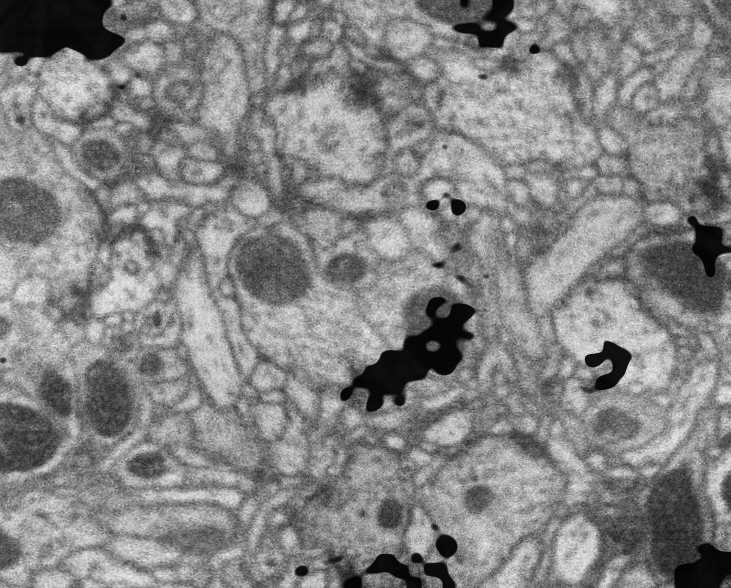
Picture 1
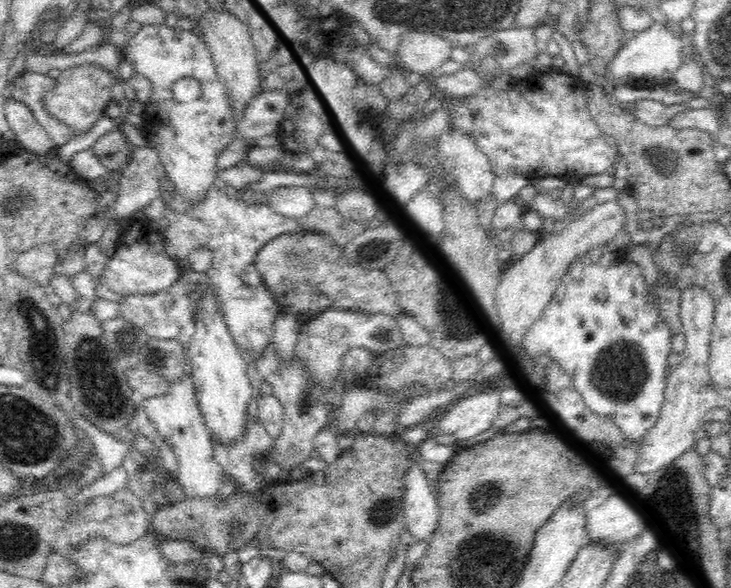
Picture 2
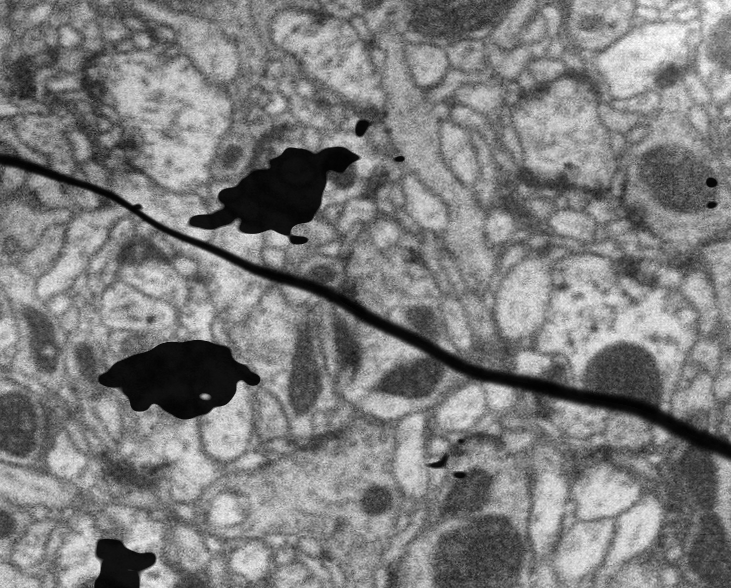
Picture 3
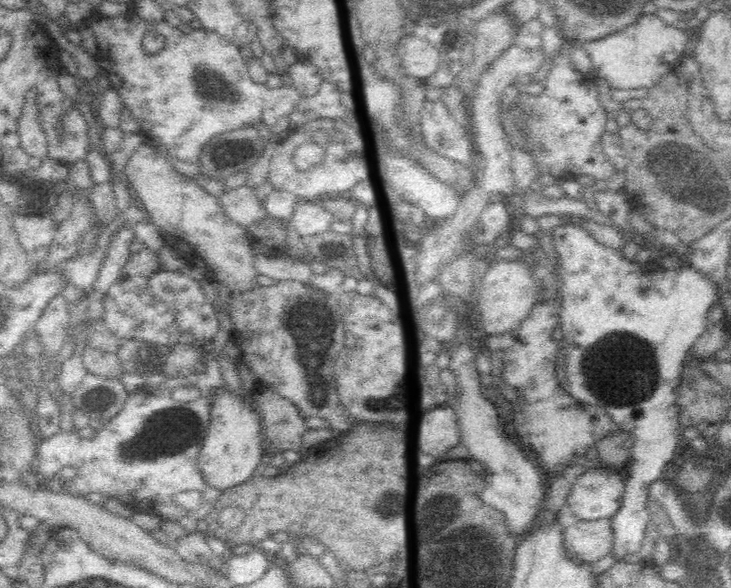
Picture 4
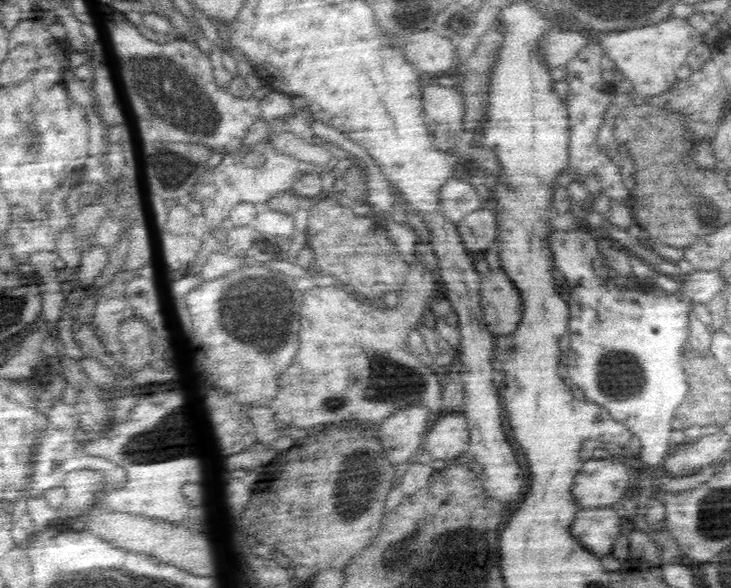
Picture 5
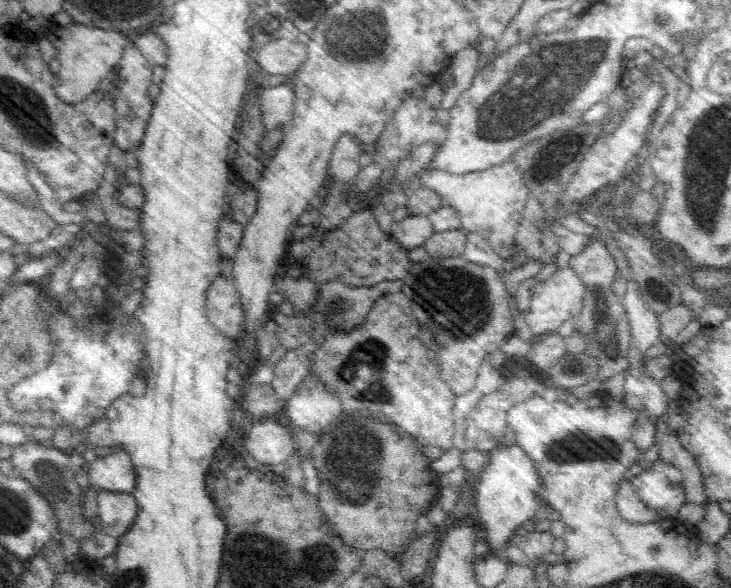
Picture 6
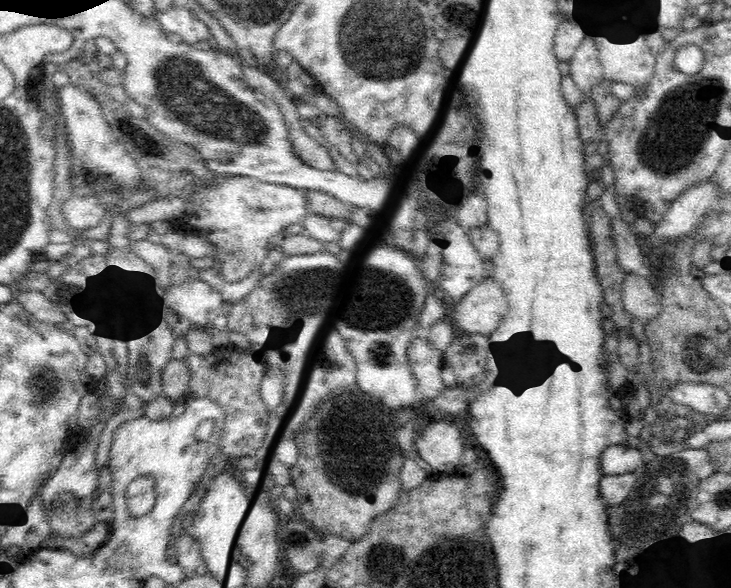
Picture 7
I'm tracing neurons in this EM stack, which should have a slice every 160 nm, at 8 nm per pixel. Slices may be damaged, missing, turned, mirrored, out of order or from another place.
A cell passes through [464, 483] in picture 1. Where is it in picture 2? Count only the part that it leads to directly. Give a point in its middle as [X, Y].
[498, 492]

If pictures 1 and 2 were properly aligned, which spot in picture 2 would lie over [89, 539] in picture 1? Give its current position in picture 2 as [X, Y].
[117, 540]

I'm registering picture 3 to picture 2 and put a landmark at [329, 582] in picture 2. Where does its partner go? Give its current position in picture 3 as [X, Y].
[326, 567]

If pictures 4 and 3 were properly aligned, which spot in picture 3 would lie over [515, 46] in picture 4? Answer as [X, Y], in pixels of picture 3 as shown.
[525, 52]

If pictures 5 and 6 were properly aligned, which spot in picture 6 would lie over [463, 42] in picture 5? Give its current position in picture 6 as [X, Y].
[259, 47]

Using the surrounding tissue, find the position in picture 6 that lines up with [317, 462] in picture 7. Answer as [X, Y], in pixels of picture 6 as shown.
[392, 470]

